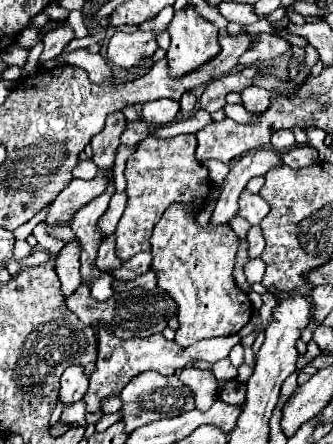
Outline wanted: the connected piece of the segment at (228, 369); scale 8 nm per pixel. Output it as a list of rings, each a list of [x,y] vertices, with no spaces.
[[[225,358],[225,360],[219,360],[213,364],[213,374],[219,382],[227,382],[227,380],[237,378],[237,368],[229,362],[229,358]]]

